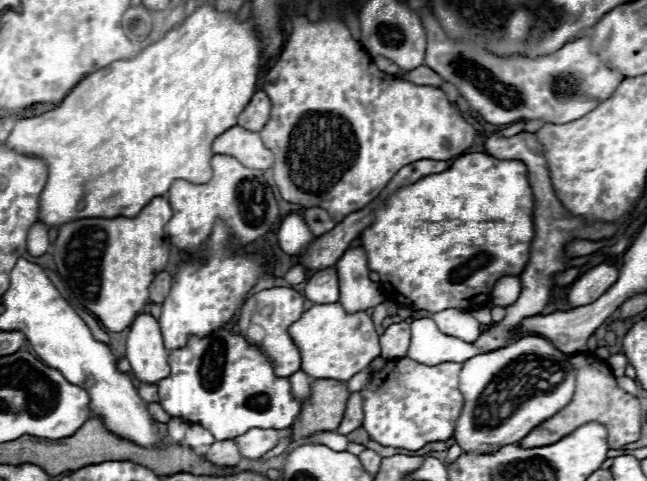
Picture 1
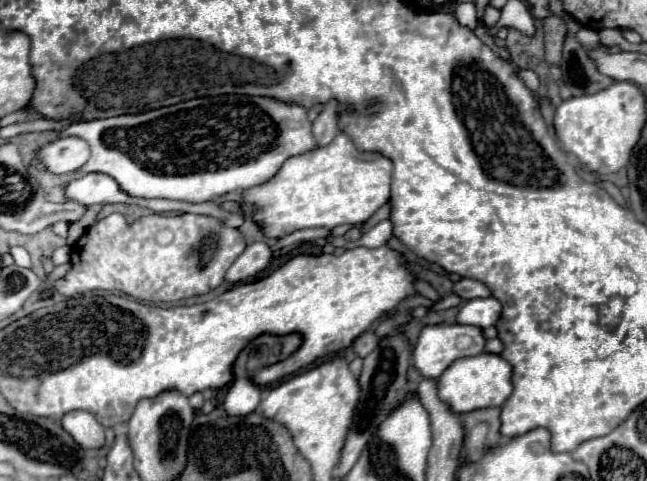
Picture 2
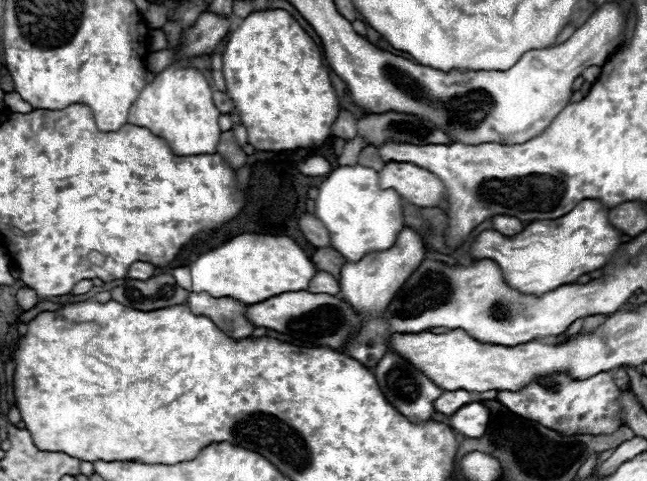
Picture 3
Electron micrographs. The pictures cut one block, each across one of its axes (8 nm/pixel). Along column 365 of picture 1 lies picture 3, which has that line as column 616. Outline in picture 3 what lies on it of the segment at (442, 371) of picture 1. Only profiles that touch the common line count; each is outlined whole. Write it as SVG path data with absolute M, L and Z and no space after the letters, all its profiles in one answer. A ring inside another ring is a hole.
M600 372L586 380L572 380L566 374L552 374L542 382L532 382L520 392L498 392L496 400L504 404L510 412L524 416L528 420L540 422L546 428L558 430L562 434L612 434L624 422L620 420L620 390L612 380L612 372Z

